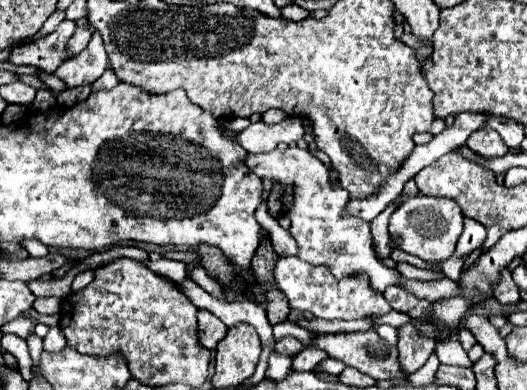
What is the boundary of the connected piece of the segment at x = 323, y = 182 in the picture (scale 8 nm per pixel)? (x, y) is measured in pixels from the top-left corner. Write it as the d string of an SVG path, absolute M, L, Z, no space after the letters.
M289 146L285 150L271 150L263 154L247 154L243 160L245 166L255 172L259 178L267 178L273 184L281 186L281 214L289 212L291 228L289 234L299 246L299 258L313 266L327 266L333 278L341 280L345 276L367 274L369 284L375 292L385 292L387 286L399 286L421 300L435 302L439 298L455 296L457 284L447 276L441 280L413 280L405 278L397 268L387 268L373 252L371 224L359 220L351 214L343 214L349 204L349 192L331 180L331 168L327 168L319 158L309 150Z

